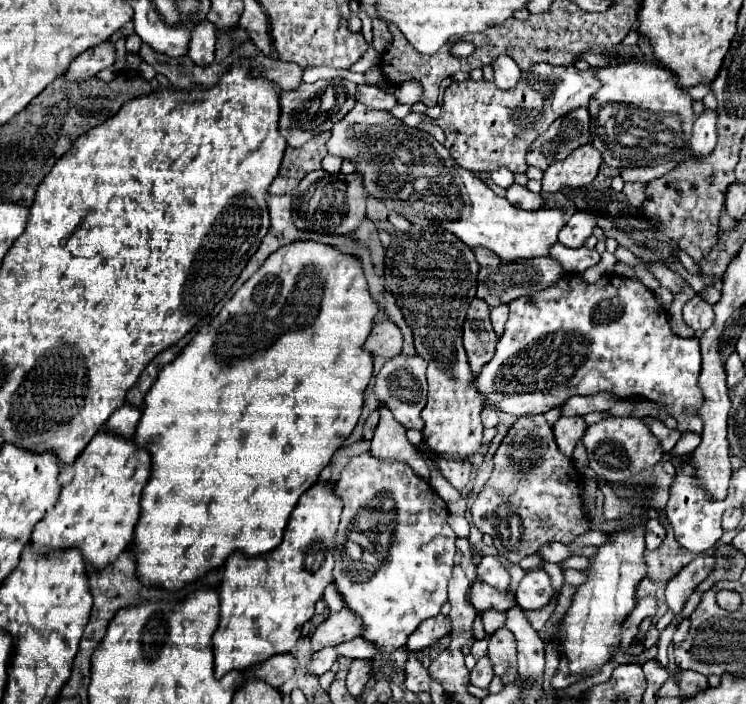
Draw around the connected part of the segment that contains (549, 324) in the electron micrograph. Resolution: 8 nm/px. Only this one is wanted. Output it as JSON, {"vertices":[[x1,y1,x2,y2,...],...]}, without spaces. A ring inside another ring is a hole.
{"vertices":[[561,274,553,286,549,286,549,288,545,288,545,290,539,290,537,294,531,294,531,296,513,300,513,302,509,302,509,308,511,308,509,320,507,320,507,324,505,324,503,336,501,336,499,342,497,342,497,354,493,356,491,362,487,362,487,364,483,366,483,370,481,370,481,372,475,376,475,380,473,380,473,388,475,388,493,408,497,408,497,410,501,410,501,412,507,412,507,414,511,414,511,416,515,416,515,418,519,418,519,416,533,416,533,414,543,414,543,412,547,412,547,410,551,410,551,408,555,408,555,406,561,406,567,398,571,398,571,396,575,396,575,394,585,394,585,396,587,396,587,394,597,394,597,392,607,390,607,392,615,394,617,398,649,398,649,400,667,404,667,406,671,406,671,410,673,410,671,416,677,418,677,422,679,422,677,430,681,430,681,432,687,432,687,430,691,430,691,432,701,432,703,424,701,424,701,420,697,418,697,414,695,414,695,412,685,412,685,410,697,408,697,406,701,404,701,390,699,390,699,386,697,386,697,378,699,378,699,372,701,372,699,338,695,338,695,336,693,336,693,338,681,338,681,336,677,336,677,334,671,330,671,326,669,326,667,310,657,304,655,294,653,294,649,288,645,288,639,280,635,280,635,278,625,278,625,276,617,276,617,274,609,274,609,276,601,276,595,284,589,284,589,282,585,282,583,276,579,276,579,274,575,274,575,276,571,276,571,274]]}

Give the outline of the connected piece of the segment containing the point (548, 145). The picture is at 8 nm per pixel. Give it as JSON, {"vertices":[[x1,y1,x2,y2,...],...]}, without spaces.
{"vertices":[[587,108,571,110,557,118,545,134,541,134,527,152,527,164,547,170,553,162,567,158,575,148,589,144,591,116]]}

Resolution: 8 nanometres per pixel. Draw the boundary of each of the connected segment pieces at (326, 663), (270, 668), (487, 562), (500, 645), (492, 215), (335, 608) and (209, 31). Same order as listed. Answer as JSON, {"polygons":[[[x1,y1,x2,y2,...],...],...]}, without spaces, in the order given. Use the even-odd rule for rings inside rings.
{"polygons":[[[325,646,325,650,319,650,317,654,313,654,313,660,309,664,309,672,321,676,323,672,331,670,335,660,337,660,337,646]],[[277,654,273,658,269,658,267,662,263,662,257,670,253,670,251,674,245,674,237,686,241,686,249,676,255,676,255,678,261,678,265,682,269,682,271,686,281,686,285,684,293,674,295,674,295,668,297,668,297,658,293,654]],[[483,556,481,564,477,566,477,574,485,584,493,586,495,590,507,590,509,588,509,574,503,568,503,564,493,556]],[[501,628,489,638,489,658,493,662,493,670,501,676,503,682,517,678,517,650,515,650,515,636]],[[385,114,385,128,377,128,369,132,355,132,353,126,341,126,341,130,331,128,331,138,327,142,327,152,333,156,339,156,341,160,349,160,355,164,355,172,363,176,363,186,369,196,375,196,377,200,385,202,387,208,399,212,409,222,419,226,437,226,443,230,449,230,451,234,457,234,461,242,465,242,469,248,485,246,493,250,503,262,515,262,525,258,537,258,547,256,549,246,555,244,559,228,565,226,563,212,557,208,541,208,535,212,517,210,507,198,497,196,481,178,477,178,473,172,457,166,453,158,449,156,449,150,439,144,429,132,405,126,403,120,397,120,395,116]],[[329,584,329,586,325,588,325,596,323,596,323,600,325,600,325,604,327,604,327,608,329,608,331,614,343,610,343,606,345,606,345,600,337,594,337,588,335,588,333,584]],[[205,20,197,24,191,30,191,42,189,42,189,58,197,66,209,66,215,58,215,38,217,38,217,28]]]}

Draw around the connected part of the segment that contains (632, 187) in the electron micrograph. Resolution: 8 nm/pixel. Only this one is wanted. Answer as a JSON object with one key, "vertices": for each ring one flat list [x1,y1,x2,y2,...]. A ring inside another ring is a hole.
{"vertices":[[625,182,625,188,623,188,623,194,627,196,629,204,631,206,639,206,639,202,643,202,645,194,643,194,643,184,631,184,631,182]]}

